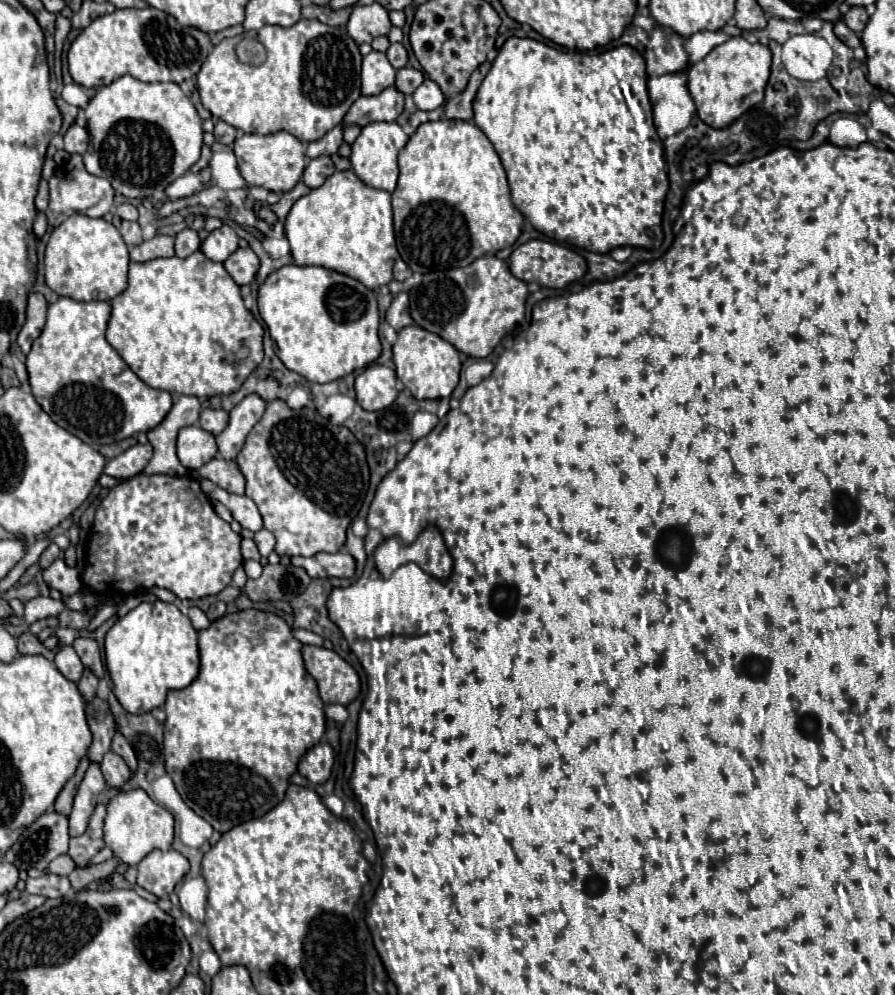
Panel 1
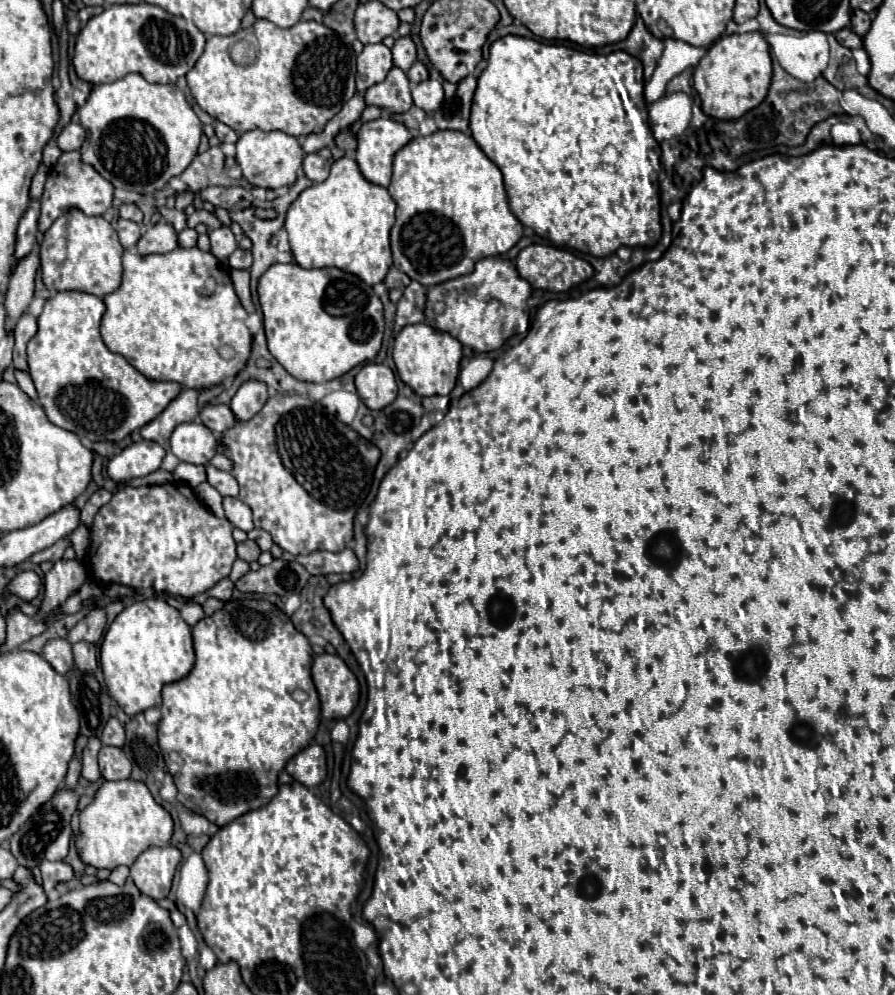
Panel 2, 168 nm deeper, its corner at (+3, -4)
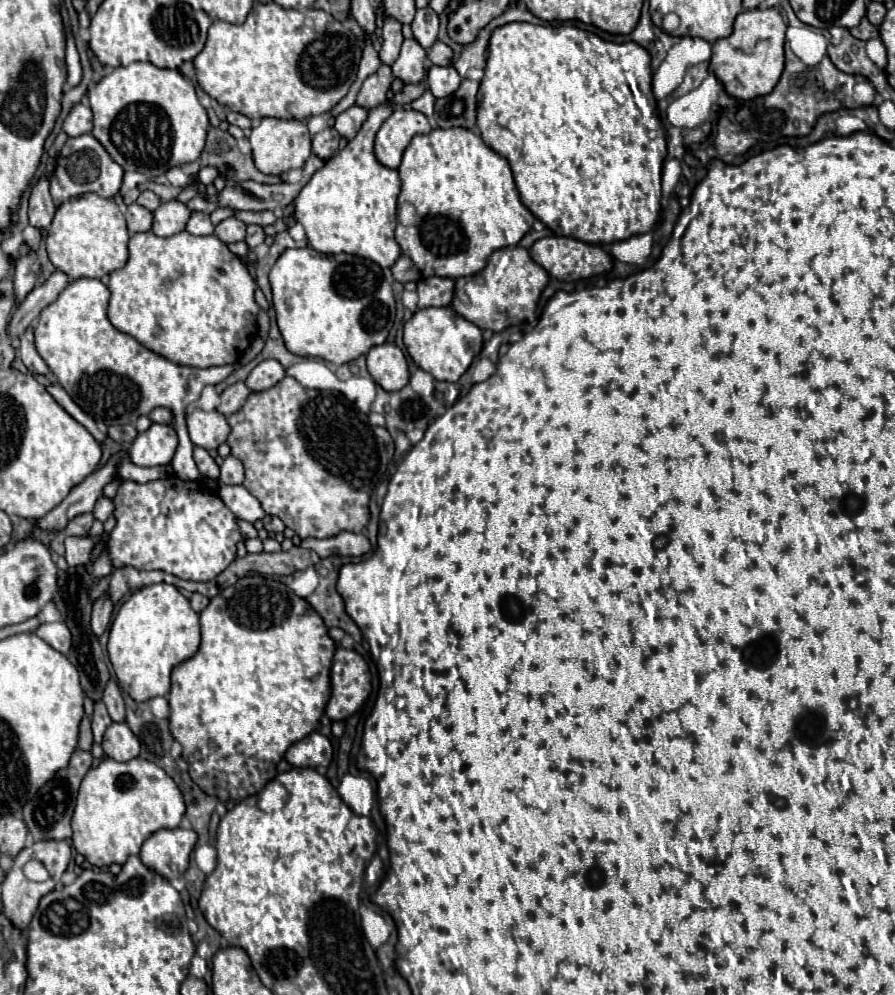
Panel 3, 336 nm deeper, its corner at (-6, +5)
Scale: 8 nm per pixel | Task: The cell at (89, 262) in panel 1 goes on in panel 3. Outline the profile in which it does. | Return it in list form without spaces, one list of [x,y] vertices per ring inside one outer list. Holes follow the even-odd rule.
[[[84,193],[80,197],[64,201],[50,227],[46,237],[48,257],[56,269],[64,271],[70,279],[110,275],[112,271],[124,267],[128,261],[128,229],[126,219],[120,207],[112,199],[104,199],[96,193]]]

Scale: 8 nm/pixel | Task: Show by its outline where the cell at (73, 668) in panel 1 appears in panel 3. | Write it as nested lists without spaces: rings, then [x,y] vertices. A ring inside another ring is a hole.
[[[42,623],[36,629],[36,635],[44,639],[48,645],[52,645],[60,653],[68,653],[68,647],[72,647],[72,635],[66,627],[66,623]]]

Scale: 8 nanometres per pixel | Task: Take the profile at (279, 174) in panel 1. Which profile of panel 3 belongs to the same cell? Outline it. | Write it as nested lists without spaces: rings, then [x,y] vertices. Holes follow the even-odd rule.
[[[266,117],[256,127],[252,127],[252,133],[250,133],[254,163],[262,173],[268,173],[268,175],[280,175],[284,171],[302,169],[308,155],[312,153],[312,143],[310,141],[312,139],[310,139],[308,127],[304,125],[304,121],[298,121],[298,119]]]

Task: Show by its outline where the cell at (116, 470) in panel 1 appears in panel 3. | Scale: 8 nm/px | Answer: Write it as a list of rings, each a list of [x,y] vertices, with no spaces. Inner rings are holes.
[[[152,425],[130,445],[130,461],[140,467],[168,465],[176,453],[178,435],[170,425]]]

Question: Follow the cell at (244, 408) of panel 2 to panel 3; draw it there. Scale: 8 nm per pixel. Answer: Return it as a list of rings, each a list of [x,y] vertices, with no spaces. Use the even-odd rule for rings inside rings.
[[[266,359],[262,363],[258,363],[248,379],[246,379],[246,385],[250,391],[264,391],[264,389],[270,389],[274,387],[282,377],[284,377],[284,367],[280,365],[280,361],[276,359]]]

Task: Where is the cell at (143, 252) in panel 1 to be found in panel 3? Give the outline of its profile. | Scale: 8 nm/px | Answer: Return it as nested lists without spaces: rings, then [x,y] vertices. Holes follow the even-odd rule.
[[[170,199],[170,201],[164,201],[160,203],[160,207],[154,211],[154,225],[152,225],[152,231],[158,235],[158,237],[170,237],[174,233],[180,233],[186,229],[186,223],[188,223],[188,215],[192,211],[186,209],[184,203],[176,201],[176,199]]]

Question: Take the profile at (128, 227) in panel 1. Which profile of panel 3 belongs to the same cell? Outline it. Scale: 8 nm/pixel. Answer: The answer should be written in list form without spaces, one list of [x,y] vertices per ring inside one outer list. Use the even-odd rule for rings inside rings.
[[[132,203],[132,205],[126,207],[124,215],[126,215],[126,221],[128,221],[130,235],[152,229],[152,211],[148,211],[146,207],[142,207],[138,203]]]

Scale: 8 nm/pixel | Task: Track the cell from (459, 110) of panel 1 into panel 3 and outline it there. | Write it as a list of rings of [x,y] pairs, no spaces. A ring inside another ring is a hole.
[[[464,79],[460,89],[448,97],[436,101],[434,107],[434,121],[440,129],[450,127],[464,127],[476,129],[476,93],[478,83]]]

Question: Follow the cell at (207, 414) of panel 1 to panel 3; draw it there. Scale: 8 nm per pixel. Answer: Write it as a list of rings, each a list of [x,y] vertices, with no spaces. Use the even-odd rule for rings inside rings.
[[[238,381],[238,383],[234,383],[234,385],[230,385],[228,389],[224,389],[222,391],[222,395],[220,395],[220,405],[218,405],[218,411],[222,413],[222,415],[232,415],[232,413],[236,413],[240,407],[242,407],[242,403],[244,403],[244,399],[250,395],[250,389],[246,387],[246,383],[244,381]]]

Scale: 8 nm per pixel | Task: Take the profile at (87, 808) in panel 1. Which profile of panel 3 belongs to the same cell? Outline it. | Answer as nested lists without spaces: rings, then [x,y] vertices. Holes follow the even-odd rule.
[[[96,701],[94,703],[94,715],[92,715],[92,731],[94,731],[94,741],[96,743],[102,741],[102,735],[106,731],[108,723],[112,723],[112,719],[106,711],[106,705],[102,701]]]

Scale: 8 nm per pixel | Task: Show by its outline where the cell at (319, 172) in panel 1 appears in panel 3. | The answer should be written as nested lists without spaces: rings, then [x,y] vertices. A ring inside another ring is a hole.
[[[326,127],[324,131],[312,137],[312,149],[316,155],[320,155],[320,159],[330,159],[338,151],[338,143],[340,135],[334,127]]]

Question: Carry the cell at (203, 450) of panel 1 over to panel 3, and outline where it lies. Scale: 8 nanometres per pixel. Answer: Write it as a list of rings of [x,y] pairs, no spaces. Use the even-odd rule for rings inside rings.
[[[196,407],[192,413],[188,413],[186,423],[192,443],[204,447],[206,451],[214,451],[218,445],[222,445],[230,433],[226,417],[218,411],[204,411]]]

